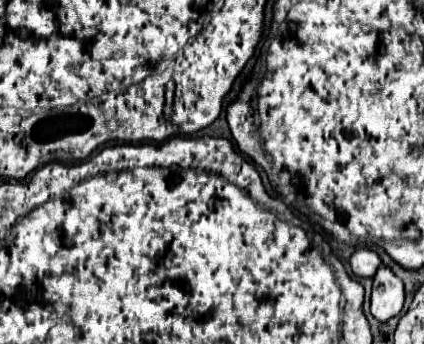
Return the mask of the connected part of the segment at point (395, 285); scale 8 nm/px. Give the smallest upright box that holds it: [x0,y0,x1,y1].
[370,267,404,321]

